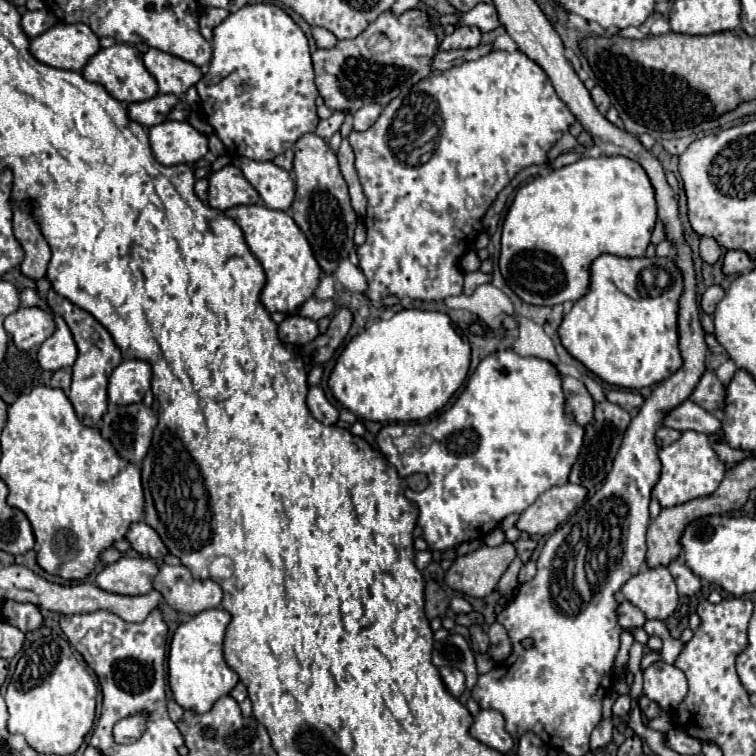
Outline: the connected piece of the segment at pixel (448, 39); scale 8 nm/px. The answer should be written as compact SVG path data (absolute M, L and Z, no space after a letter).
M458 25L452 35L446 35L440 43L440 49L450 51L450 49L470 49L480 45L480 29L474 25Z

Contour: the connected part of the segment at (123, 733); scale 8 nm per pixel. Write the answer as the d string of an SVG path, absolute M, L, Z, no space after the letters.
M136 715L136 717L126 717L122 721L116 723L114 727L114 739L116 741L130 741L130 737L134 737L134 731L144 731L144 715Z

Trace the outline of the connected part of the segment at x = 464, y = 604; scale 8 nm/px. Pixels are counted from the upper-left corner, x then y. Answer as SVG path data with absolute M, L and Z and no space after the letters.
M454 597L454 599L450 601L450 609L452 609L456 615L468 615L468 613L474 611L472 605L470 605L464 597Z

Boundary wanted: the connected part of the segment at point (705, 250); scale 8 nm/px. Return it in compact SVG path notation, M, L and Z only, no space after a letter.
M702 237L700 239L700 255L702 255L702 259L708 265L716 265L718 259L720 259L720 255L722 255L722 249L720 249L720 245L714 239Z

